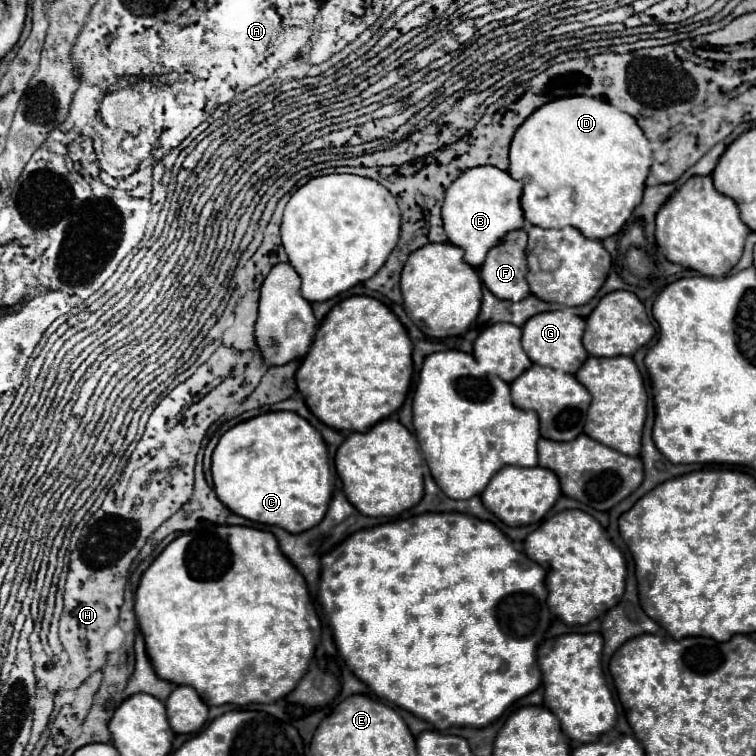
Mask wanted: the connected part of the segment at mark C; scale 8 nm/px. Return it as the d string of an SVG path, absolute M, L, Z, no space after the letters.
M269 411L231 427L213 451L211 471L215 493L225 507L291 533L307 531L323 519L333 489L323 437L293 411Z

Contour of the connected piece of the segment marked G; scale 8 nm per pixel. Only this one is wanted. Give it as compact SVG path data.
M569 309L545 311L539 315L533 315L523 325L523 341L525 341L523 349L527 351L529 359L537 365L551 367L563 373L575 373L587 359L587 351L581 343L583 331L585 331L585 319L579 315L573 315Z

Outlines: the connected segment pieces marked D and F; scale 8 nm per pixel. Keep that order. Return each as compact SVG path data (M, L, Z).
M573 95L545 103L519 125L509 147L509 161L509 175L513 179L529 179L521 195L521 209L527 223L541 229L563 229L569 225L579 229L587 239L603 241L615 235L641 203L653 153L649 139L629 113L601 97Z
M521 227L505 233L499 245L495 245L485 263L479 267L479 275L485 287L499 299L519 301L525 299L531 289L527 283L527 231L529 227Z

